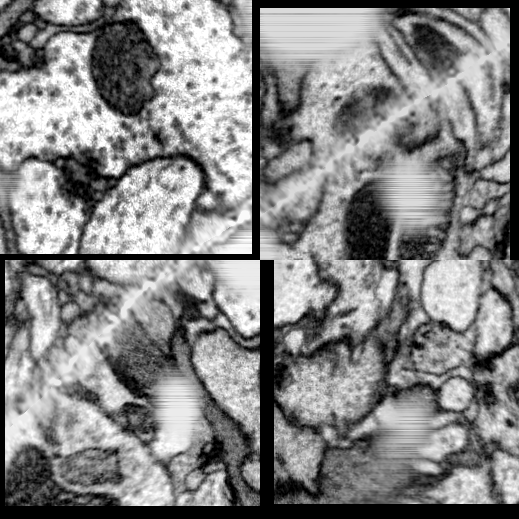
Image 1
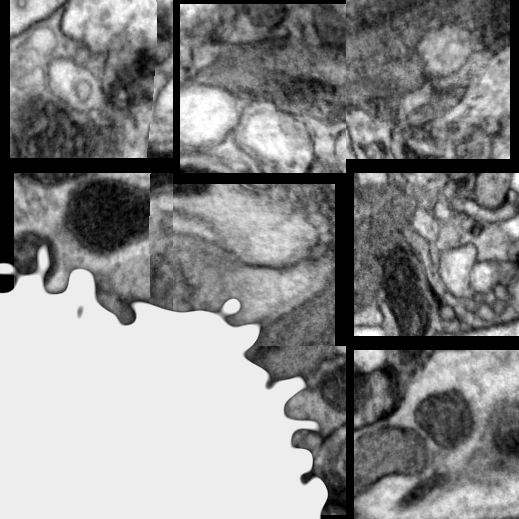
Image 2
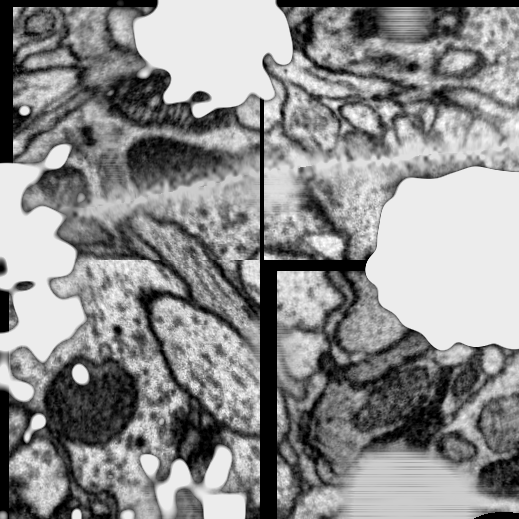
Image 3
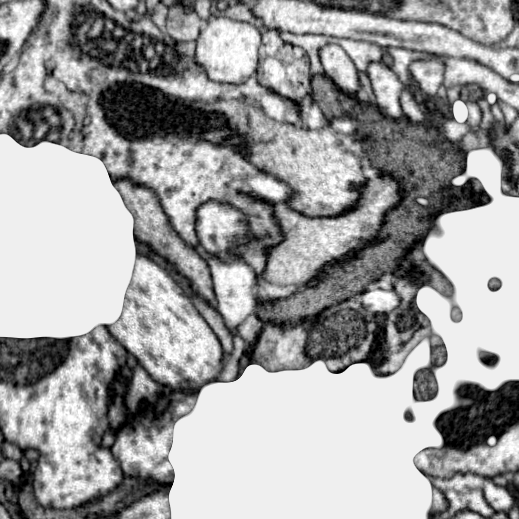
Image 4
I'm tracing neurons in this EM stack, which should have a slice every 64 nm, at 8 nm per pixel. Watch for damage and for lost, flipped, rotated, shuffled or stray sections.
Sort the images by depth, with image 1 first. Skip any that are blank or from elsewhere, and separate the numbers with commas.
1, 3, 4, 2

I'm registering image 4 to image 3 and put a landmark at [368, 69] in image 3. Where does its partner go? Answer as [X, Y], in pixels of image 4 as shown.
[336, 1]

